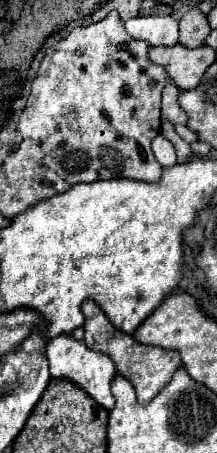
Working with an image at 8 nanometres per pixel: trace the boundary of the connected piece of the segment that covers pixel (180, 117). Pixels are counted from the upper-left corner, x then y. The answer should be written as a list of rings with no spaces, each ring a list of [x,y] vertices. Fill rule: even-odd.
[[[167,83],[161,95],[161,119],[169,121],[169,123],[187,123],[187,115],[185,111],[179,107],[177,103],[179,97],[179,89],[175,87],[175,83]]]

